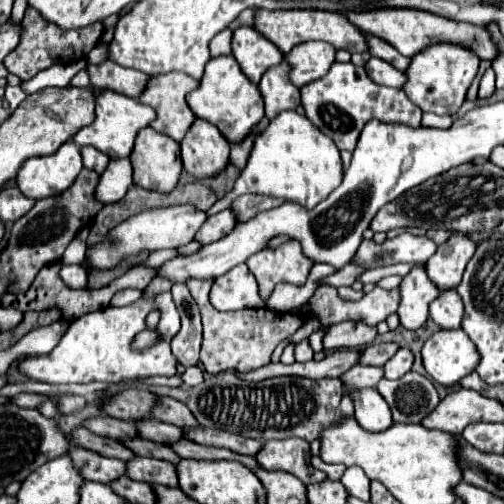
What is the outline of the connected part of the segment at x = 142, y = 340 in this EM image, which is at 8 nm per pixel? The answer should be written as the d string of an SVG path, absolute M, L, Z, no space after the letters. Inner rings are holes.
M146 329L146 331L138 333L138 339L134 339L134 349L144 351L146 347L154 347L154 343L158 343L158 335L154 335L154 331Z

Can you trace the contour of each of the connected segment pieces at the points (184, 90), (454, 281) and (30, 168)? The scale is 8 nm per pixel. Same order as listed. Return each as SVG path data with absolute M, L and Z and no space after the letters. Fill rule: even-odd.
M180 71L152 77L138 99L156 109L156 119L150 127L180 143L196 121L196 115L186 103L186 95L194 89L198 89L198 81Z
M452 233L452 237L438 245L438 251L426 261L426 273L430 281L440 289L456 289L466 263L476 251L476 243L466 233Z
M66 141L54 155L26 159L14 181L28 199L44 199L66 191L80 171L80 149Z

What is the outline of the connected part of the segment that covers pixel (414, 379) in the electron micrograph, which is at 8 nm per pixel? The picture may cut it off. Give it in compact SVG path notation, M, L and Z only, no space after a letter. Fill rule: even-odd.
M412 371L398 381L382 379L378 389L384 395L386 403L390 405L398 423L420 423L440 401L432 381Z

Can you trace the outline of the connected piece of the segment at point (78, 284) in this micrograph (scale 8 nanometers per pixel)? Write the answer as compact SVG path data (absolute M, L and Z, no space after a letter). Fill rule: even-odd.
M62 265L60 277L72 289L86 289L86 271L80 265Z

